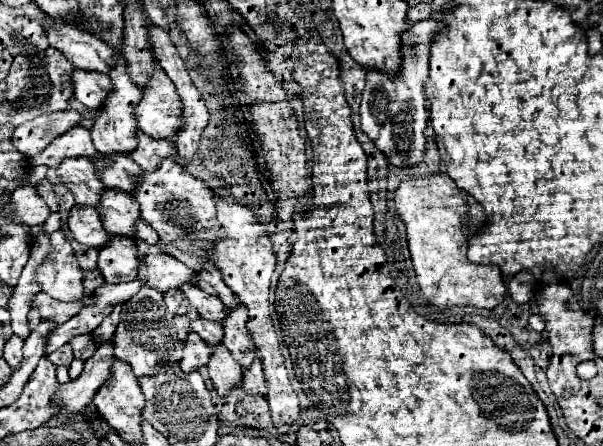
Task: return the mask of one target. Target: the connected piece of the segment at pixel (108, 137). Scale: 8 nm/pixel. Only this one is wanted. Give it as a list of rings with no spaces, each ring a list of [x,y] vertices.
[[[119,54],[117,56],[117,66],[109,72],[109,78],[113,80],[113,92],[109,94],[109,104],[105,104],[105,108],[101,112],[97,112],[97,118],[95,118],[95,126],[91,130],[91,136],[93,136],[93,142],[95,142],[95,148],[97,152],[111,160],[115,154],[125,154],[129,156],[135,148],[137,148],[137,132],[139,132],[139,126],[137,126],[137,120],[135,120],[135,106],[137,102],[141,102],[143,98],[143,92],[137,90],[133,86],[133,82],[129,80],[129,74],[127,74],[127,68],[125,68],[125,58]]]

